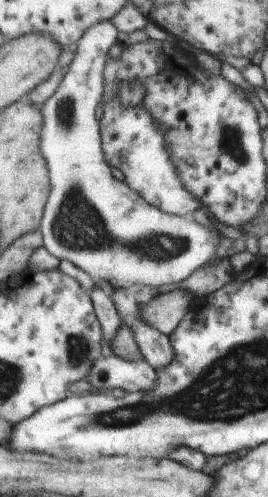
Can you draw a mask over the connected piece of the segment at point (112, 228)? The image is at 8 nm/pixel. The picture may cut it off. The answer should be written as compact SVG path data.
M112 19L95 23L81 37L77 44L73 61L69 64L68 73L59 85L57 92L43 103L44 126L40 145L42 155L50 170L52 191L44 212L40 230L44 234L44 247L58 260L72 262L87 273L93 281L105 280L115 287L145 285L148 287L167 286L176 288L187 280L197 268L209 264L216 257L217 245L224 237L209 232L191 217L182 217L163 212L145 200L127 182L113 176L111 164L104 151L100 129L101 102L104 98L104 70L108 63L109 50L117 40L119 29Z

